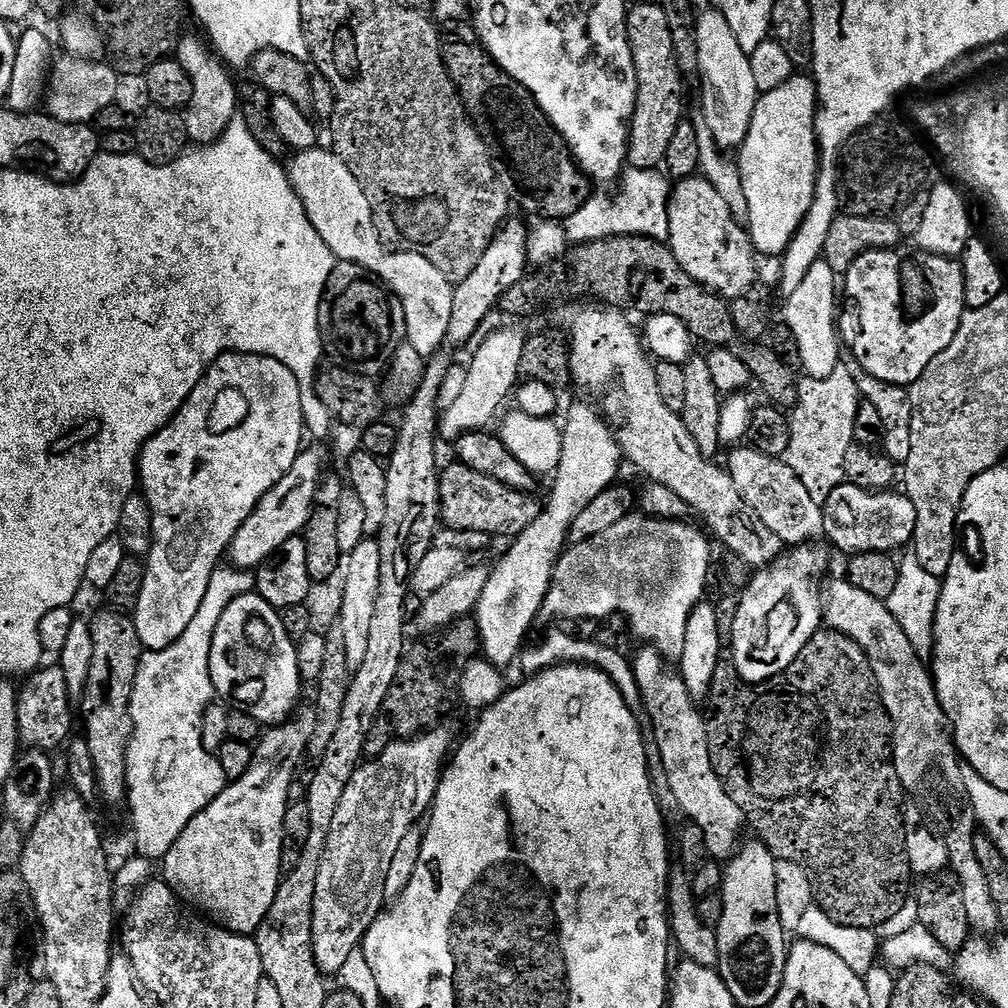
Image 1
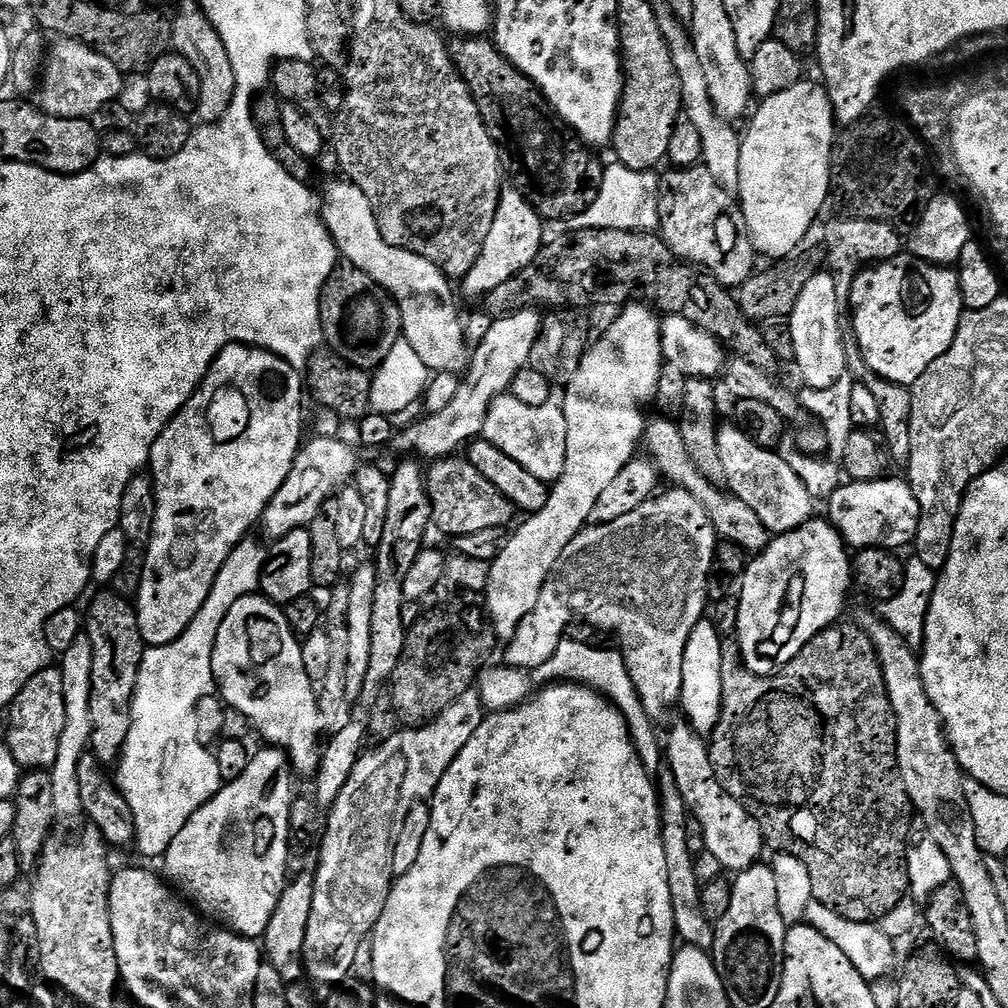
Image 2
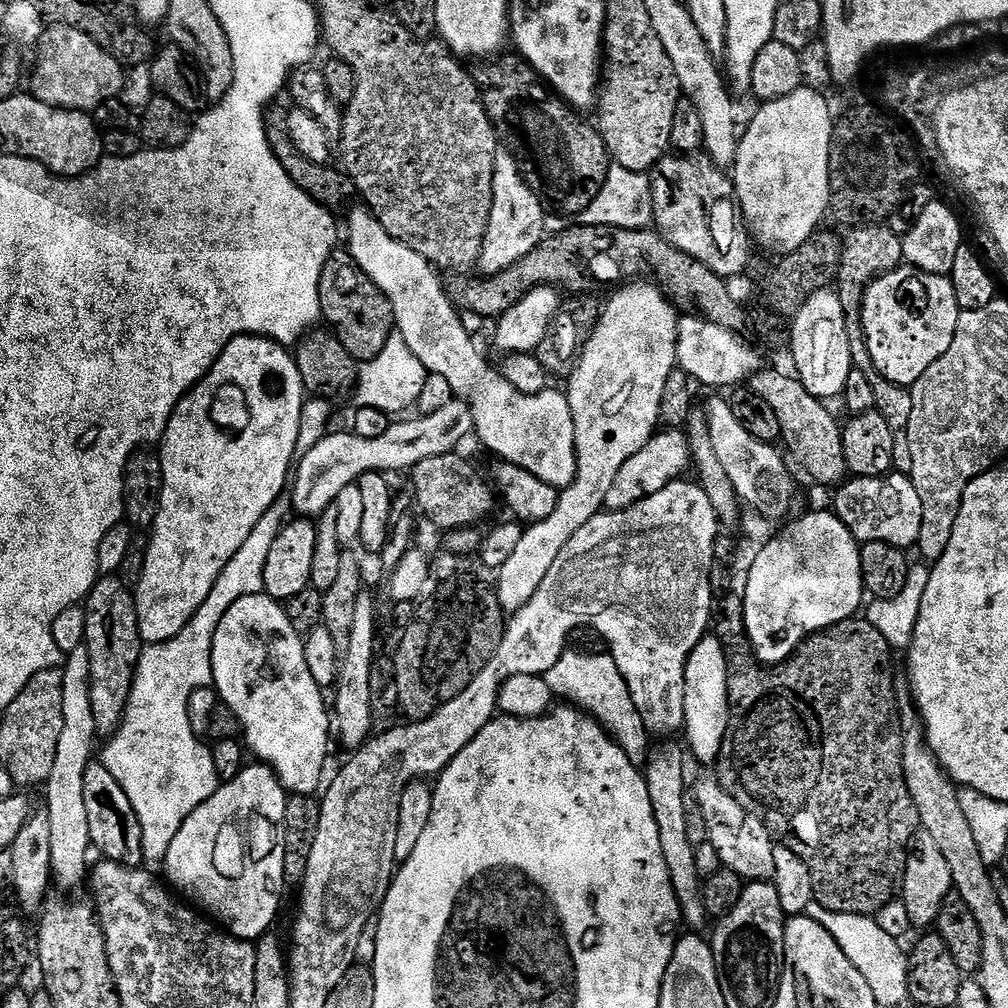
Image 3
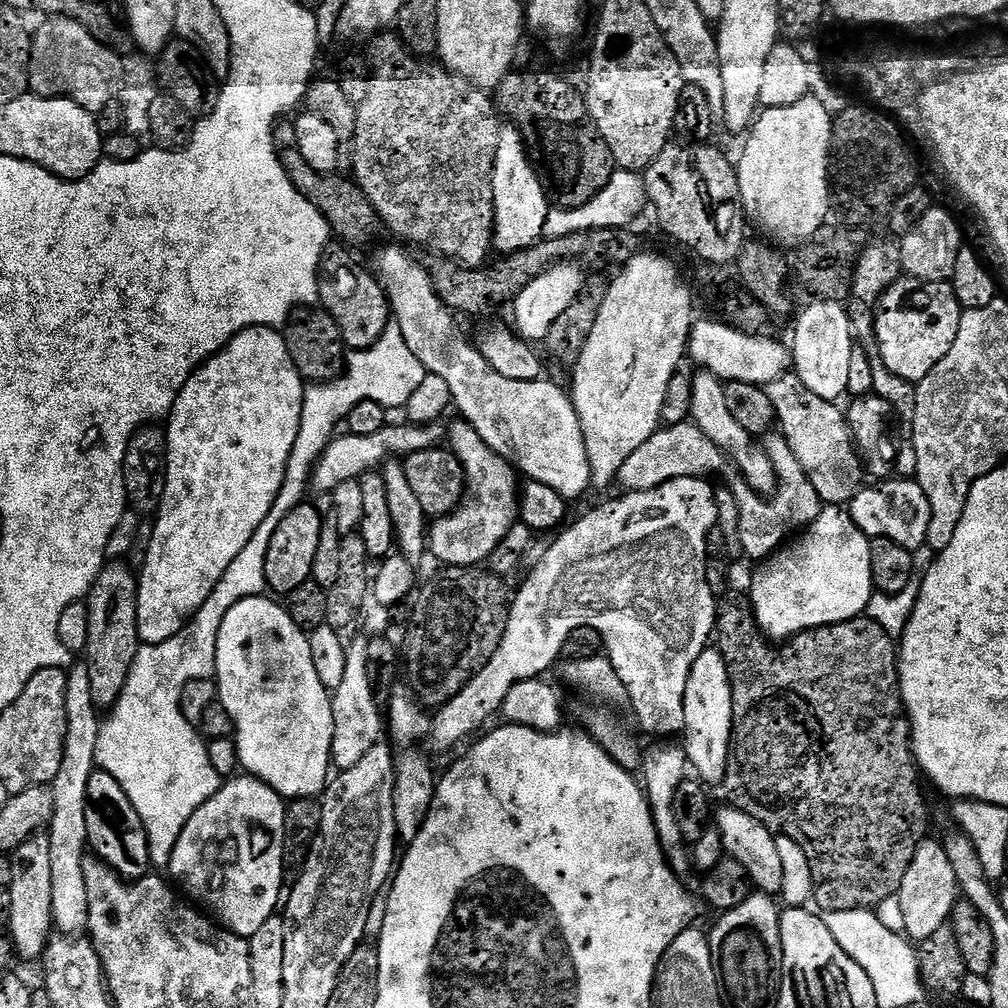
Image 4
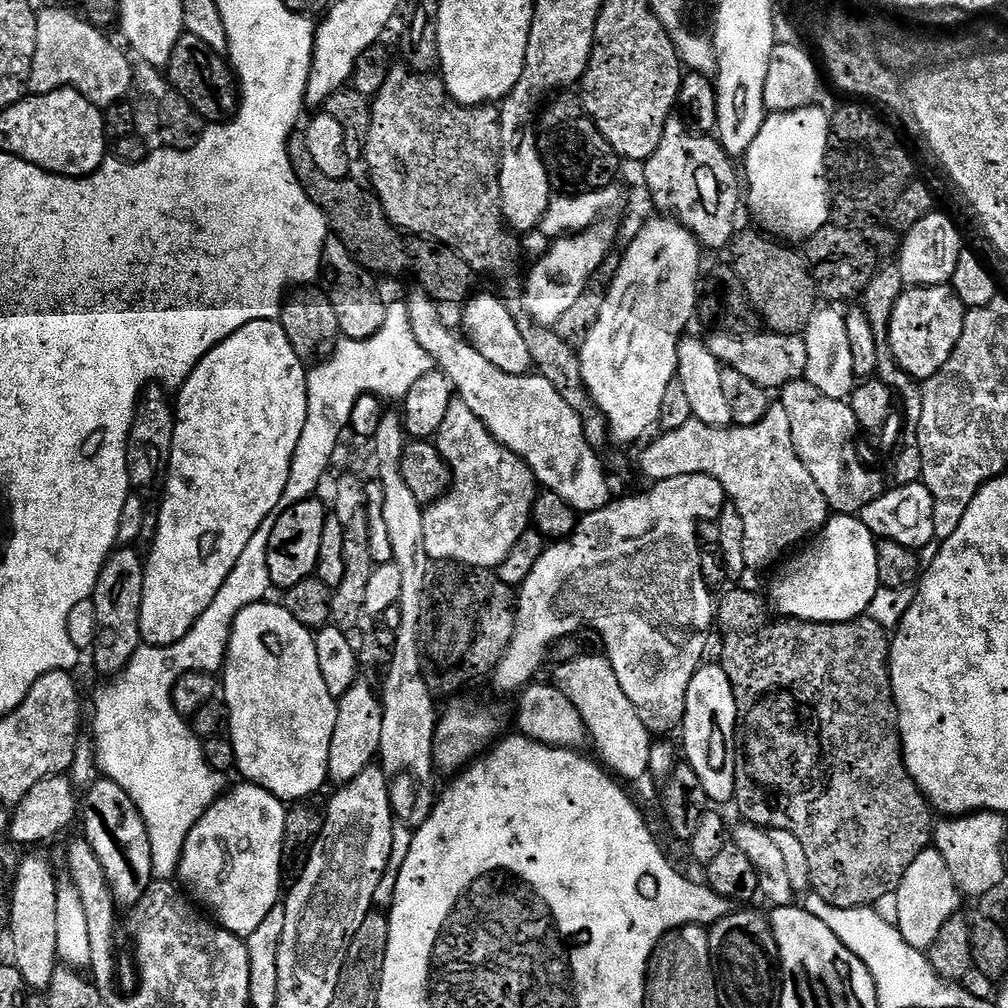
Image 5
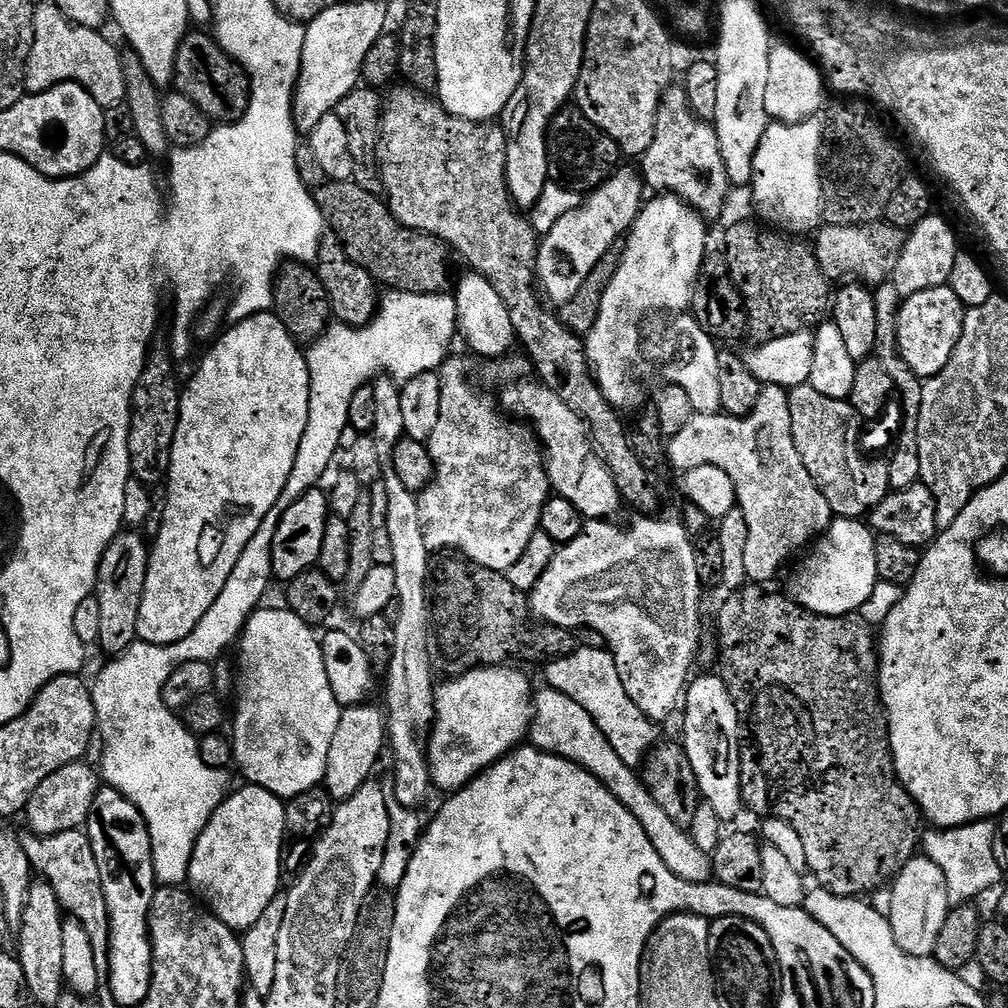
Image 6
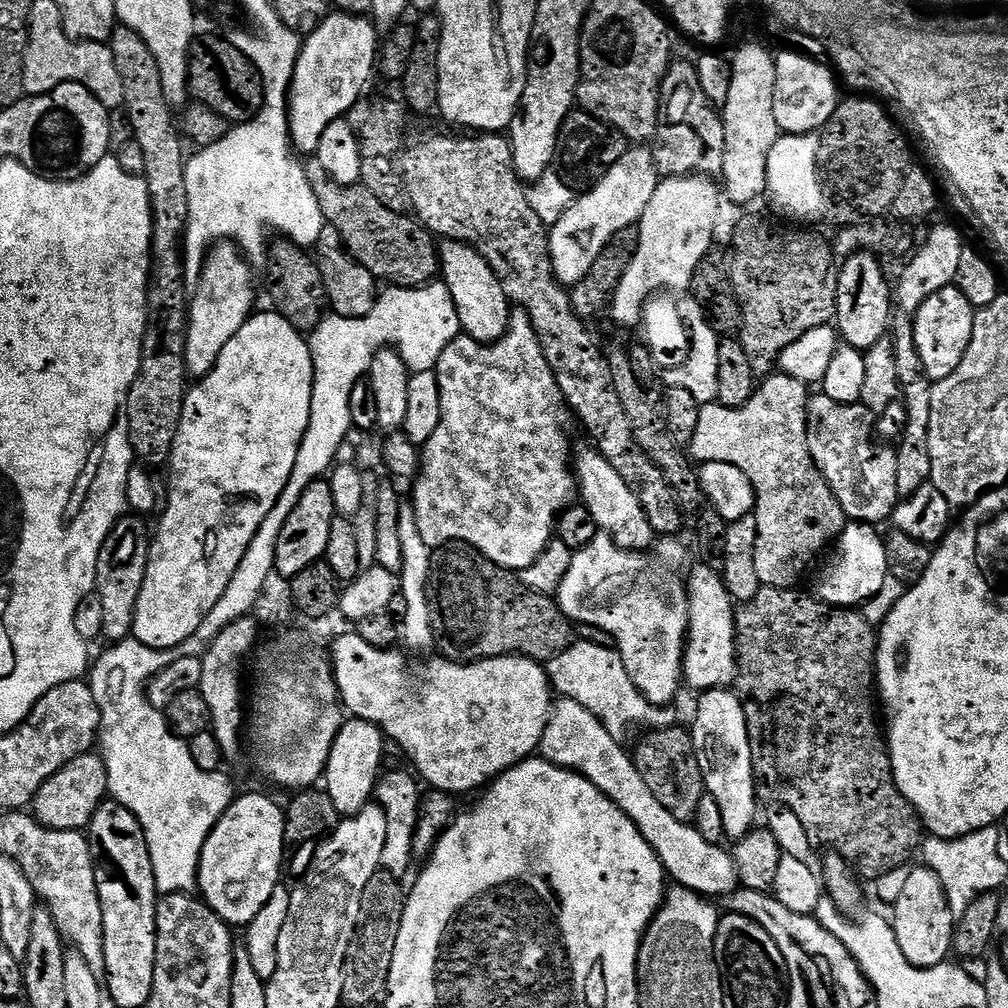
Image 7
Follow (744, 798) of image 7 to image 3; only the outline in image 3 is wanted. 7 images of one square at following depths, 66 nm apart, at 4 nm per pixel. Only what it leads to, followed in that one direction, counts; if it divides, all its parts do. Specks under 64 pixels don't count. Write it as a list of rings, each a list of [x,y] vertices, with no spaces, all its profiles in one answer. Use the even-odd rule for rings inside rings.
[[[706,634],[700,639],[698,646],[694,646],[684,671],[684,693],[686,694],[686,702],[684,703],[682,732],[683,735],[688,735],[687,747],[690,749],[691,755],[693,752],[702,763],[708,764],[708,766],[715,765],[716,759],[720,757],[722,742],[726,738],[726,730],[728,729],[728,663],[722,642],[715,634]]]

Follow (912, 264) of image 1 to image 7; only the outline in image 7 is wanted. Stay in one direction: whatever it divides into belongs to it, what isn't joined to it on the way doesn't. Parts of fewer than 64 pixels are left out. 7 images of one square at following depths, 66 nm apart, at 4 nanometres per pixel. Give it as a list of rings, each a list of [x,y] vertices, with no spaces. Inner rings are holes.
[[[954,286],[938,290],[938,294],[930,294],[926,302],[911,317],[912,329],[914,330],[914,346],[918,350],[918,358],[922,358],[924,372],[929,380],[935,382],[954,374],[958,362],[962,362],[962,354],[966,354],[966,346],[970,346],[970,338],[974,334],[974,318],[977,309],[970,302],[966,302],[966,294]]]

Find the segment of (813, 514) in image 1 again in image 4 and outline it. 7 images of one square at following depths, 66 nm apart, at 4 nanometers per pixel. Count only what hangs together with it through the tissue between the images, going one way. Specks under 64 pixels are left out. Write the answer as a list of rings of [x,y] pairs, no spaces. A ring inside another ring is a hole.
[[[701,371],[692,376],[692,414],[691,423],[696,424],[718,446],[723,450],[724,455],[734,465],[739,475],[745,482],[751,486],[752,491],[765,498],[771,498],[776,495],[778,481],[776,471],[772,468],[772,463],[768,461],[768,455],[765,454],[763,447],[754,445],[754,438],[742,426],[738,426],[738,421],[730,414],[730,409],[726,407],[726,394],[724,393],[724,384],[712,376],[707,371]]]

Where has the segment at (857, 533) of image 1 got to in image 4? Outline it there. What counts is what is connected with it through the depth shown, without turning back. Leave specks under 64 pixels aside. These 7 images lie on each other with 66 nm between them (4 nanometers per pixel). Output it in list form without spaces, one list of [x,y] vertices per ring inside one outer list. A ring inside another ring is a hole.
[[[888,478],[877,484],[877,488],[862,487],[847,505],[852,521],[869,538],[890,538],[890,542],[898,542],[903,548],[923,549],[928,542],[926,530],[930,530],[930,502],[920,485],[912,478]]]

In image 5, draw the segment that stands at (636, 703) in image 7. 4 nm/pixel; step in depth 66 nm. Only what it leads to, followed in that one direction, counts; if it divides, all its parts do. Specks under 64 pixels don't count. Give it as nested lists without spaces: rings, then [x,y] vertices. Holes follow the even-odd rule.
[[[581,654],[565,664],[557,663],[555,667],[554,683],[556,688],[562,694],[566,694],[566,698],[570,698],[570,702],[574,702],[574,710],[578,710],[578,714],[588,731],[591,747],[594,746],[600,751],[601,757],[599,756],[599,759],[602,761],[603,767],[624,782],[640,780],[643,776],[647,777],[654,736],[653,733],[649,732],[648,725],[640,717],[638,710],[634,710],[630,698],[626,698],[622,678],[614,670],[614,666],[608,660],[607,655]]]

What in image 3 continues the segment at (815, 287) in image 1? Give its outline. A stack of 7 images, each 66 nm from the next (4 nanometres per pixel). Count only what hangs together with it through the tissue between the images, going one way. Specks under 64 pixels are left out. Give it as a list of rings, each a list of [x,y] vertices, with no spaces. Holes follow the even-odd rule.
[[[832,290],[816,292],[798,310],[791,321],[790,331],[790,353],[796,363],[794,372],[802,386],[823,402],[841,395],[854,365],[850,354],[850,338],[846,338],[846,318],[842,314],[840,297]]]

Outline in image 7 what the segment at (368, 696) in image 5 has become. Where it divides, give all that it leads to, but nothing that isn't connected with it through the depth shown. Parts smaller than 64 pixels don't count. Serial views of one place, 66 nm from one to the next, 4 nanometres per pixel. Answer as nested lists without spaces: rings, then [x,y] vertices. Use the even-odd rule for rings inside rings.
[[[355,718],[345,719],[330,750],[326,769],[326,791],[341,817],[356,815],[359,808],[365,808],[373,799],[376,782],[382,775],[380,763],[384,760],[384,744],[386,737],[376,724]]]

